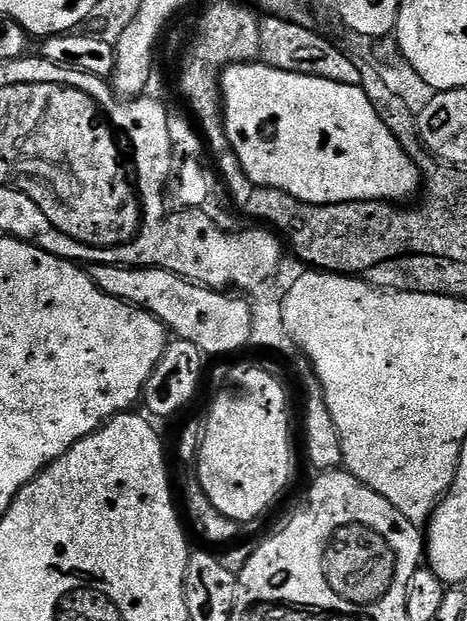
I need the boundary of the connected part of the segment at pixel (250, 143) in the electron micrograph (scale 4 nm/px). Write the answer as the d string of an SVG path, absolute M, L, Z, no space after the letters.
M254 62L245 64L230 64L220 73L219 83L221 85L221 107L225 114L225 129L227 138L251 182L258 188L278 188L295 198L299 198L308 204L343 204L355 203L360 200L384 200L386 202L405 202L408 196L413 196L422 187L421 169L413 163L399 146L395 134L383 126L383 118L375 114L375 106L371 106L371 98L357 84L344 84L343 82L331 82L327 78L315 78L314 76L304 76L295 74L287 70L273 68L264 62Z

